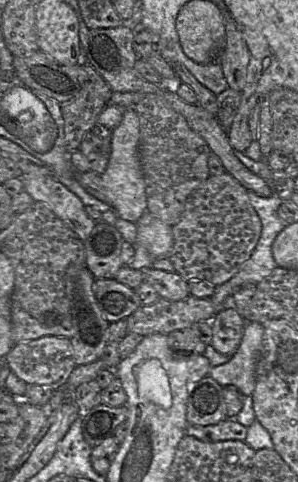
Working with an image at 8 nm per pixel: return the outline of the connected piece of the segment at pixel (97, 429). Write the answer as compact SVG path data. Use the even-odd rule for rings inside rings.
M99 404L88 412L81 412L82 433L85 441L92 447L101 444L111 436L116 427L126 421L128 408L125 405L111 407Z

